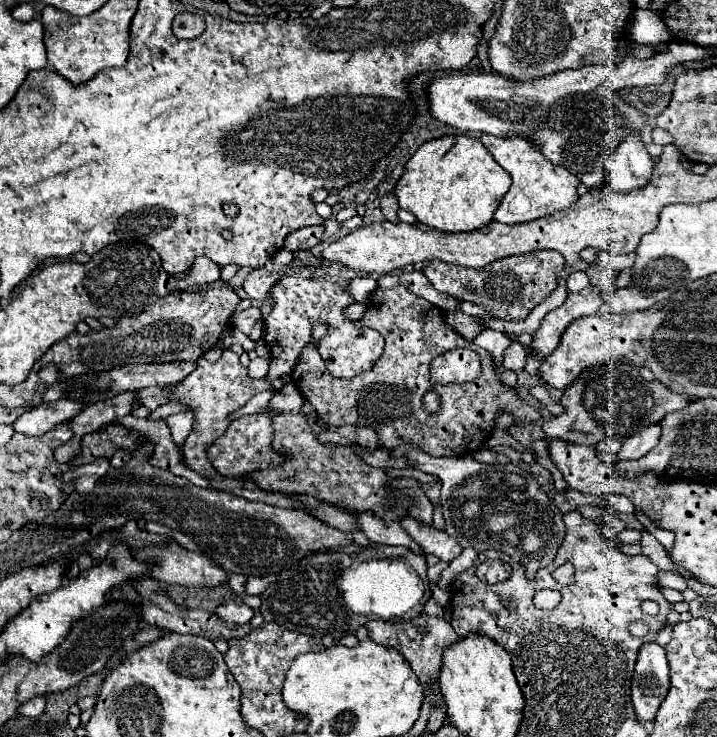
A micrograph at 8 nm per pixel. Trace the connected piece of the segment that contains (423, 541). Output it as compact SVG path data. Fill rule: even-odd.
M414 517L402 519L400 525L402 525L402 529L406 529L406 533L410 533L414 537L414 541L418 541L418 545L422 547L424 553L432 553L440 561L450 563L454 557L458 557L462 553L462 547L458 551L458 541L454 541L454 537L446 535L444 531L438 531L432 525L424 525L422 521L418 521Z

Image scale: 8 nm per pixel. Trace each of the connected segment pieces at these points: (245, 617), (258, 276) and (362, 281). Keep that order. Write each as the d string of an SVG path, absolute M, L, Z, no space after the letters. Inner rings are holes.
M228 601L216 609L216 615L226 623L248 623L254 617L254 611L240 603L240 601Z
M258 267L258 269L252 269L252 273L244 279L242 289L246 291L246 295L250 299L262 301L262 299L266 299L270 289L280 281L280 277L282 277L282 273L268 271L266 267Z
M368 275L366 277L354 277L346 285L346 291L350 293L350 297L354 297L356 303L366 301L374 289L378 289L378 281L368 277Z

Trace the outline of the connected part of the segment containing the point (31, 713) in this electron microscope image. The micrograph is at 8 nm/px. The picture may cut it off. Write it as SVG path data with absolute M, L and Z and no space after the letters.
M35 697L30 701L22 704L20 709L18 709L18 713L22 716L30 717L30 718L37 718L45 710L46 701L44 697Z

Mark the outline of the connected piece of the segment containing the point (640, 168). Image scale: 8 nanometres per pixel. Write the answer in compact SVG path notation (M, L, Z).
M630 135L622 145L618 145L606 163L606 179L616 191L630 193L648 185L654 165L656 161L648 153L646 145L638 137Z

